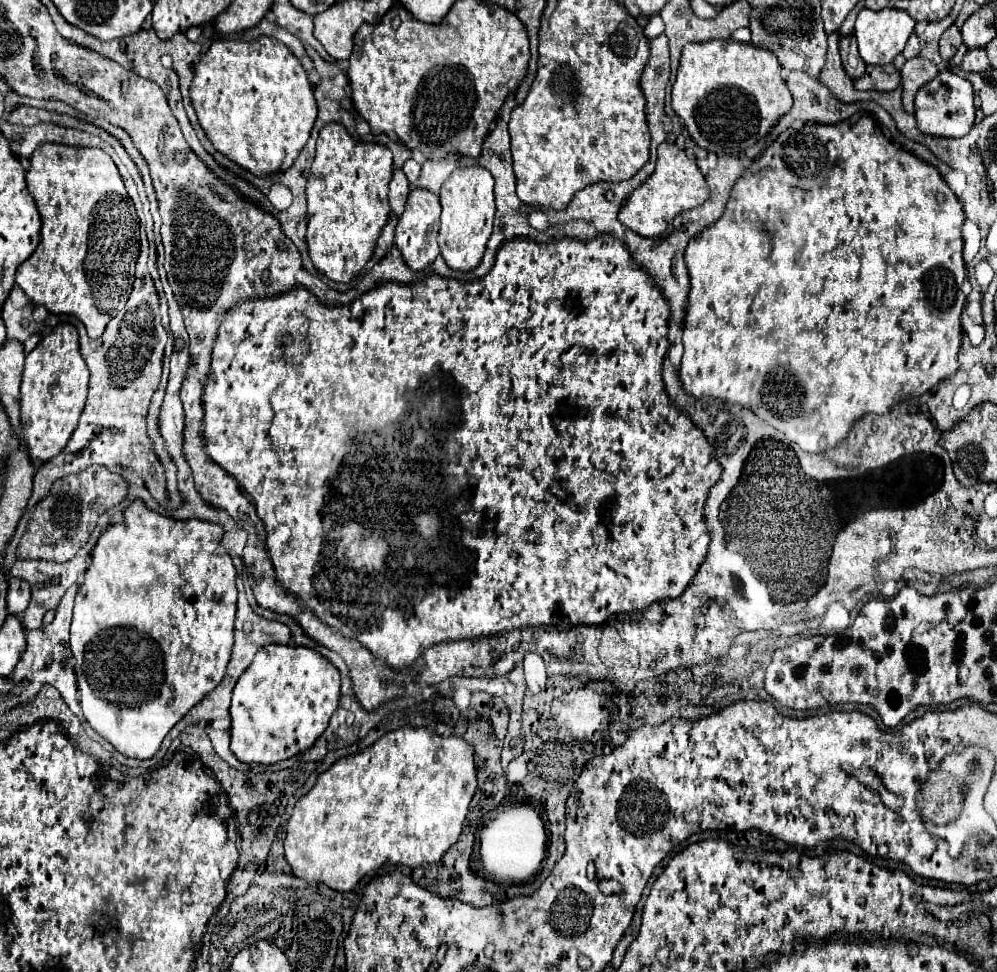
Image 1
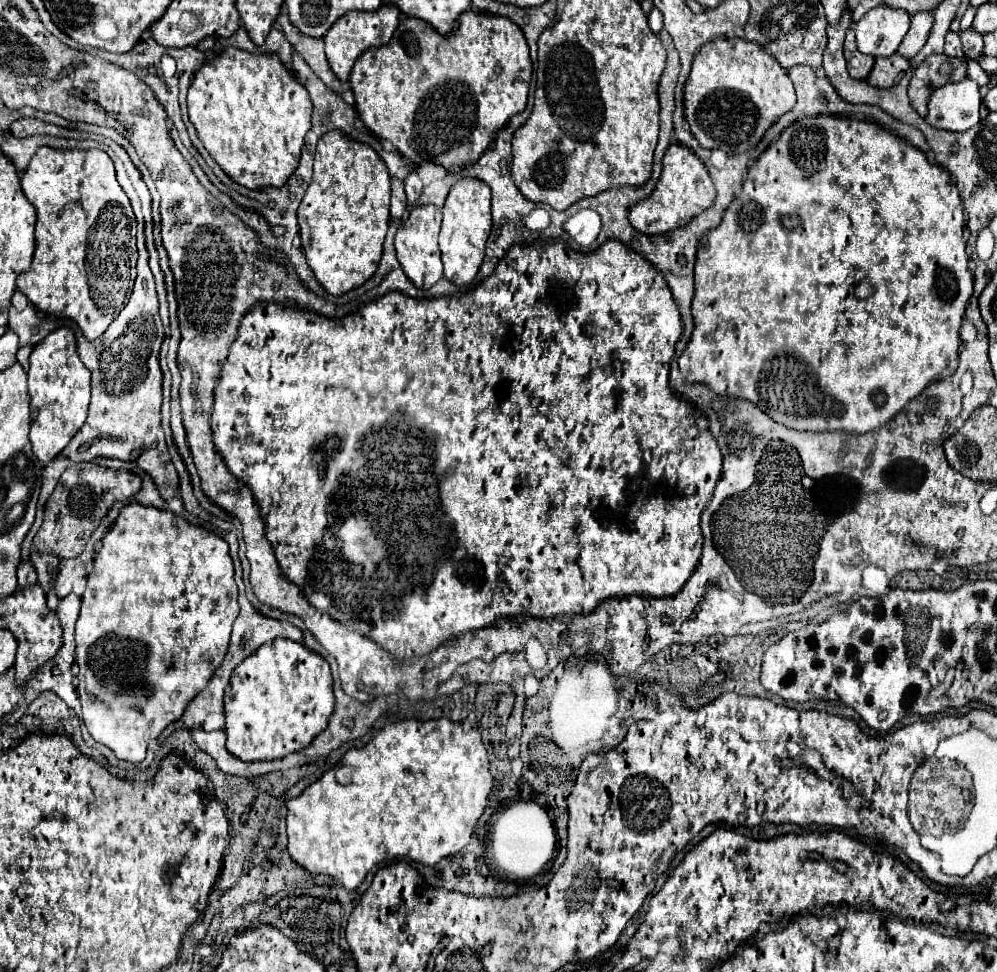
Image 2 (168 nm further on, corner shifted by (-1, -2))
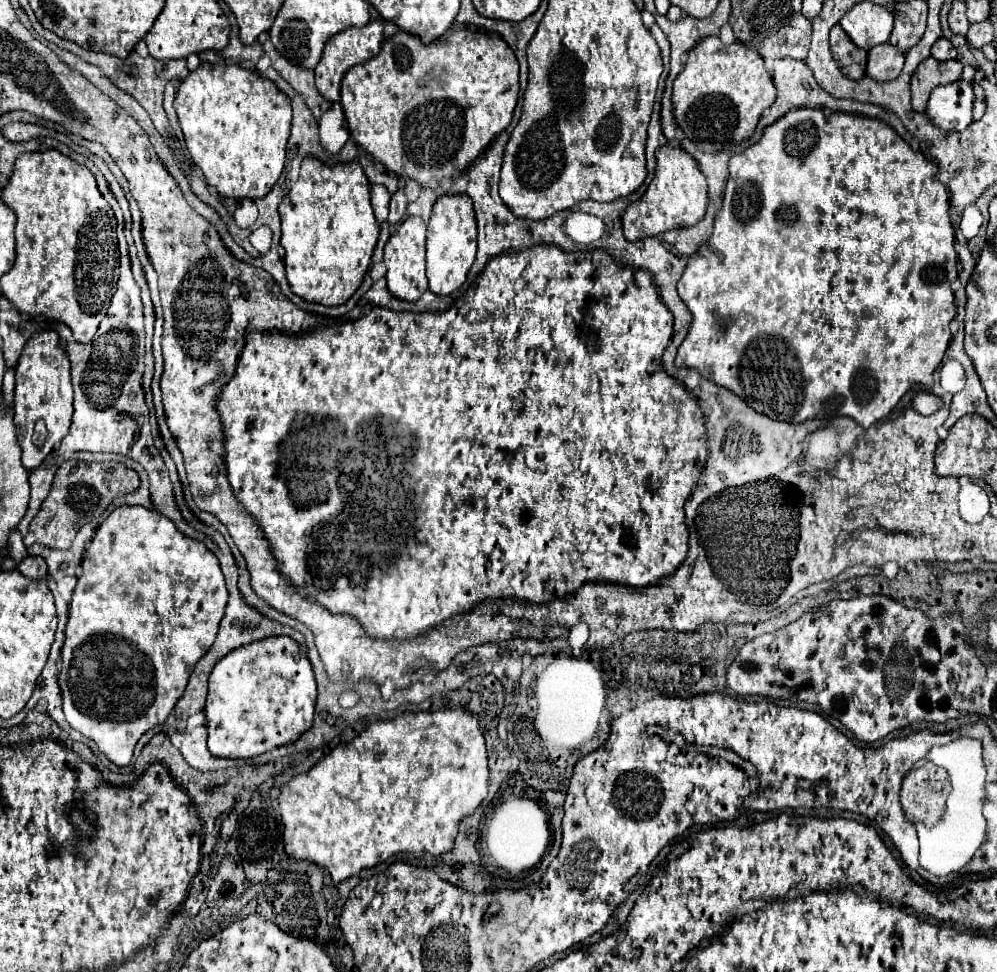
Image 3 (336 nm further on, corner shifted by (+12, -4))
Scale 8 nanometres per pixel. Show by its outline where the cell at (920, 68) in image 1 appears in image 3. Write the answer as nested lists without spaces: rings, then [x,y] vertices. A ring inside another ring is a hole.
[[[928,57],[912,75],[912,107],[914,111],[926,111],[930,91],[938,85],[954,83],[962,79],[962,63],[958,59],[938,61]]]

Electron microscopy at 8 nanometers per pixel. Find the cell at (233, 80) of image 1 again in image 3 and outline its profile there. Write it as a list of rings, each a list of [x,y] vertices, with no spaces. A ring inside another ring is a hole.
[[[202,63],[178,87],[174,101],[194,165],[222,197],[258,199],[270,193],[284,169],[292,107],[278,87],[238,65]]]

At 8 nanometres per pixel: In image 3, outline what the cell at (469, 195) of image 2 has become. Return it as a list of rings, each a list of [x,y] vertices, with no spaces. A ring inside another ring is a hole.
[[[444,195],[434,203],[432,217],[428,223],[428,289],[436,295],[454,293],[464,281],[474,263],[476,255],[476,219],[472,211],[472,201],[466,195]]]

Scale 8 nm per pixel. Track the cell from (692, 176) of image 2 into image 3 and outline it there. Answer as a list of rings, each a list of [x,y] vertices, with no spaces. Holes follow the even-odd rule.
[[[664,145],[656,151],[656,159],[658,159],[656,175],[648,185],[646,193],[642,195],[640,201],[630,203],[626,213],[622,215],[624,237],[628,241],[638,241],[644,237],[666,233],[670,229],[692,227],[706,213],[706,205],[708,205],[706,177],[698,169],[698,163],[692,159],[692,155],[680,147]]]

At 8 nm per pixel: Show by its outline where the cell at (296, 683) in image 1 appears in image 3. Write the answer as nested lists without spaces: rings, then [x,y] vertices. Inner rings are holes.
[[[266,637],[224,655],[210,673],[206,699],[208,749],[216,757],[246,759],[298,741],[312,725],[316,683],[308,657],[292,637]]]

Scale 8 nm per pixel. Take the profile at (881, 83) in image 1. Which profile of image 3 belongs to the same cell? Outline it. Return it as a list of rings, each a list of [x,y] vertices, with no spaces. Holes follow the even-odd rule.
[[[890,43],[876,45],[868,51],[868,71],[866,75],[876,81],[896,79],[904,67],[906,55],[892,47]]]

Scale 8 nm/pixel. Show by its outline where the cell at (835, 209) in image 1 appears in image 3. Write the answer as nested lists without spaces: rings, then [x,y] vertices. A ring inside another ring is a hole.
[[[800,107],[788,111],[776,123],[768,125],[758,143],[736,153],[728,163],[728,183],[722,209],[716,215],[714,231],[688,261],[680,281],[678,295],[692,311],[692,325],[678,347],[676,367],[694,367],[712,383],[730,389],[752,409],[778,421],[802,423],[814,417],[852,417],[858,425],[870,427],[884,419],[898,401],[914,387],[932,387],[934,371],[940,365],[950,343],[950,321],[956,315],[950,283],[958,277],[958,255],[954,251],[954,227],[948,217],[950,195],[938,179],[938,165],[914,151],[882,119],[860,117],[852,113],[832,113],[818,107]]]

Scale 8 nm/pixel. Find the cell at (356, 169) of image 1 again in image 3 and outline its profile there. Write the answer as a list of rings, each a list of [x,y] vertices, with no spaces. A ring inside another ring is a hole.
[[[306,157],[302,161],[300,179],[292,185],[290,193],[282,199],[278,213],[282,219],[280,243],[284,247],[286,277],[292,287],[292,293],[302,297],[304,301],[330,305],[330,307],[346,303],[360,287],[368,271],[368,265],[378,241],[378,233],[380,233],[380,225],[374,219],[372,205],[370,205],[370,185],[362,167],[356,161],[326,167],[318,159]]]

